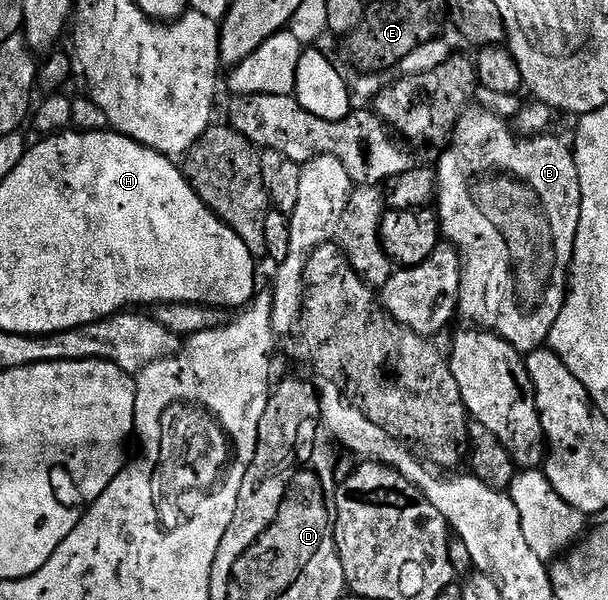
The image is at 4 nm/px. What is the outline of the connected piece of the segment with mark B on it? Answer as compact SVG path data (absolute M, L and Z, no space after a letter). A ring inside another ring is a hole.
M469 107L464 115L460 117L456 127L452 130L450 143L443 149L445 152L440 156L440 165L435 165L434 168L436 173L435 203L438 205L440 230L443 239L460 254L462 286L460 287L459 315L472 320L468 322L479 326L481 329L496 333L506 342L513 344L520 353L529 354L528 352L534 351L535 348L541 347L543 349L547 345L550 330L554 326L554 322L558 322L558 314L562 314L564 299L568 297L572 255L576 245L576 235L580 225L580 207L582 206L578 166L576 165L573 149L569 145L567 148L562 141L555 140L552 134L541 134L539 136L517 135L513 125L505 117L497 116L495 111L489 110L487 107L485 107L486 109L476 107Z

